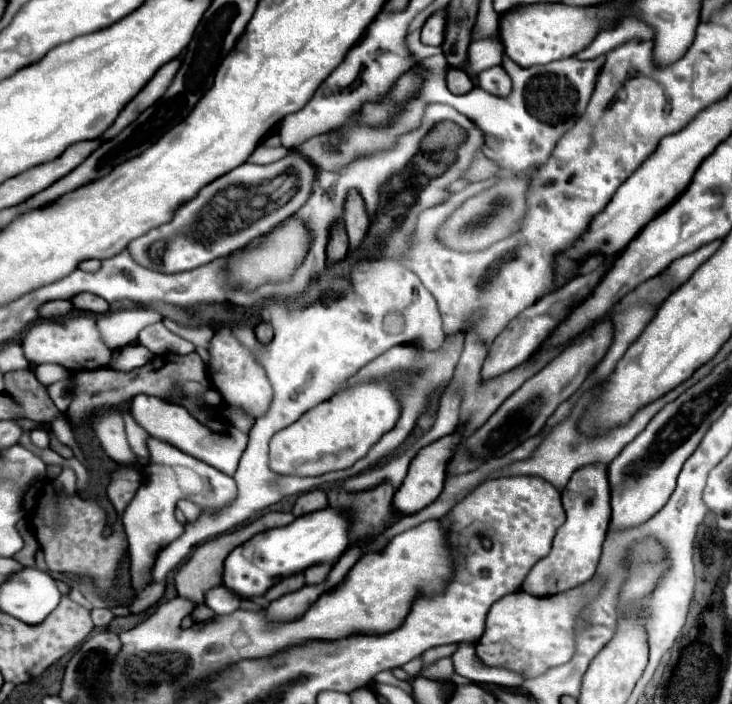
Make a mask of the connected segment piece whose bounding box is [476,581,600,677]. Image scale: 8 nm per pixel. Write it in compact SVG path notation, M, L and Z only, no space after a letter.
M600 581L550 597L532 597L526 591L504 595L488 611L484 635L476 643L476 655L486 665L500 665L524 677L536 677L536 673L570 661L574 653L574 619L598 589Z

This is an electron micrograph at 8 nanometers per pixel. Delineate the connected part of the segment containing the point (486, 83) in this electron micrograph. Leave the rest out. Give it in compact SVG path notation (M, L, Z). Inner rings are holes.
M496 65L496 67L484 69L482 73L478 73L478 87L486 89L498 97L504 97L506 93L510 93L512 81L510 81L508 73L500 65Z

